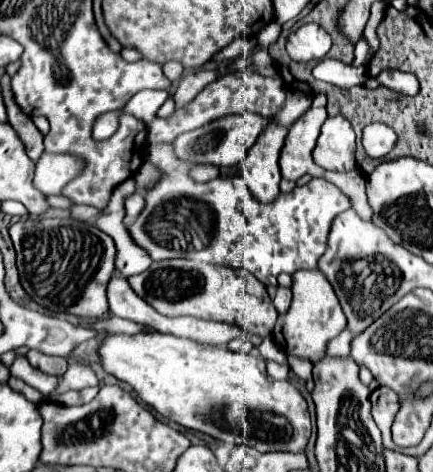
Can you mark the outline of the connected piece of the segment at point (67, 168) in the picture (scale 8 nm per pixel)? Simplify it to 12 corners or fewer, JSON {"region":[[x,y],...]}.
{"region":[[44,153],[36,163],[34,185],[58,195],[80,173],[74,155]]}

